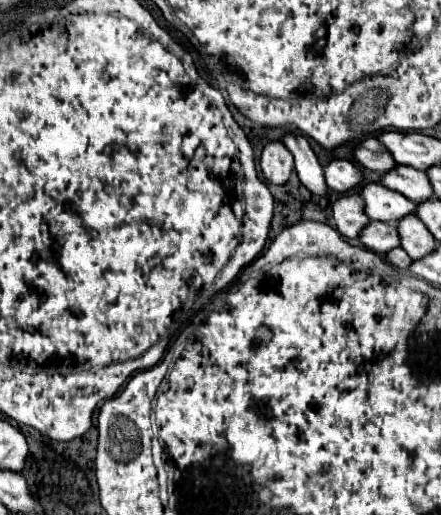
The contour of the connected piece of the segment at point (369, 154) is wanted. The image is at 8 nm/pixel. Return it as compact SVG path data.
M370 137L370 139L366 139L360 147L356 147L354 157L356 157L356 161L358 161L364 169L376 171L376 173L380 173L380 175L396 167L394 157L390 155L390 151L388 151L376 137Z

